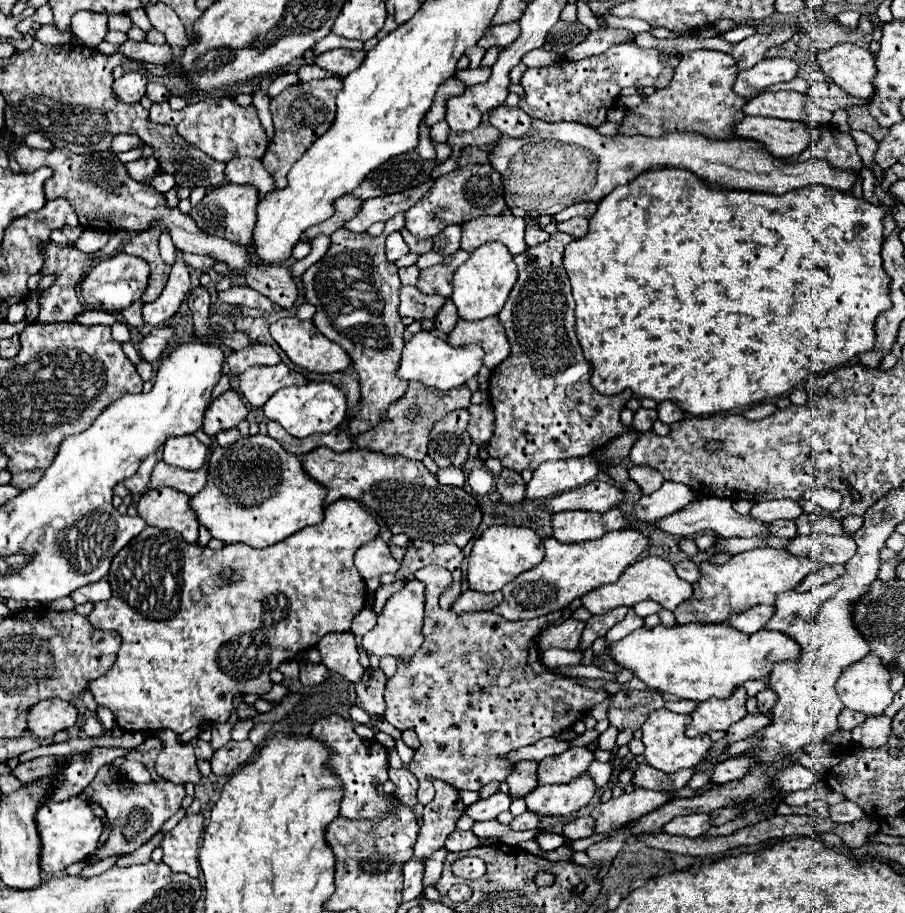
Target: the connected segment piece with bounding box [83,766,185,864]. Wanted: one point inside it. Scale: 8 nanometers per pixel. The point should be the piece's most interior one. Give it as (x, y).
(136, 812)

